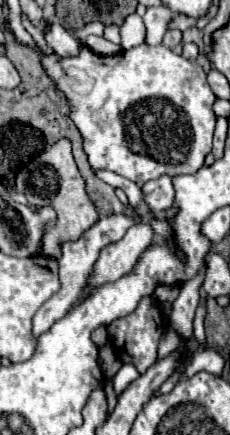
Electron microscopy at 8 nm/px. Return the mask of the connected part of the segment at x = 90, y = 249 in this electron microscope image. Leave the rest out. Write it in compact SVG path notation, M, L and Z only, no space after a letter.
M132 210L132 216L128 214L112 214L112 216L106 216L106 218L100 218L90 230L86 230L78 242L64 242L62 246L62 258L58 260L60 264L60 282L62 282L62 288L60 292L56 292L56 296L52 296L34 316L34 336L40 336L44 334L56 320L60 320L66 312L72 310L72 306L80 300L80 294L82 294L82 286L86 284L92 268L94 268L94 262L98 260L98 254L104 246L112 244L112 240L120 240L120 236L124 236L124 232L136 224L138 220L142 220L142 216L134 210Z

